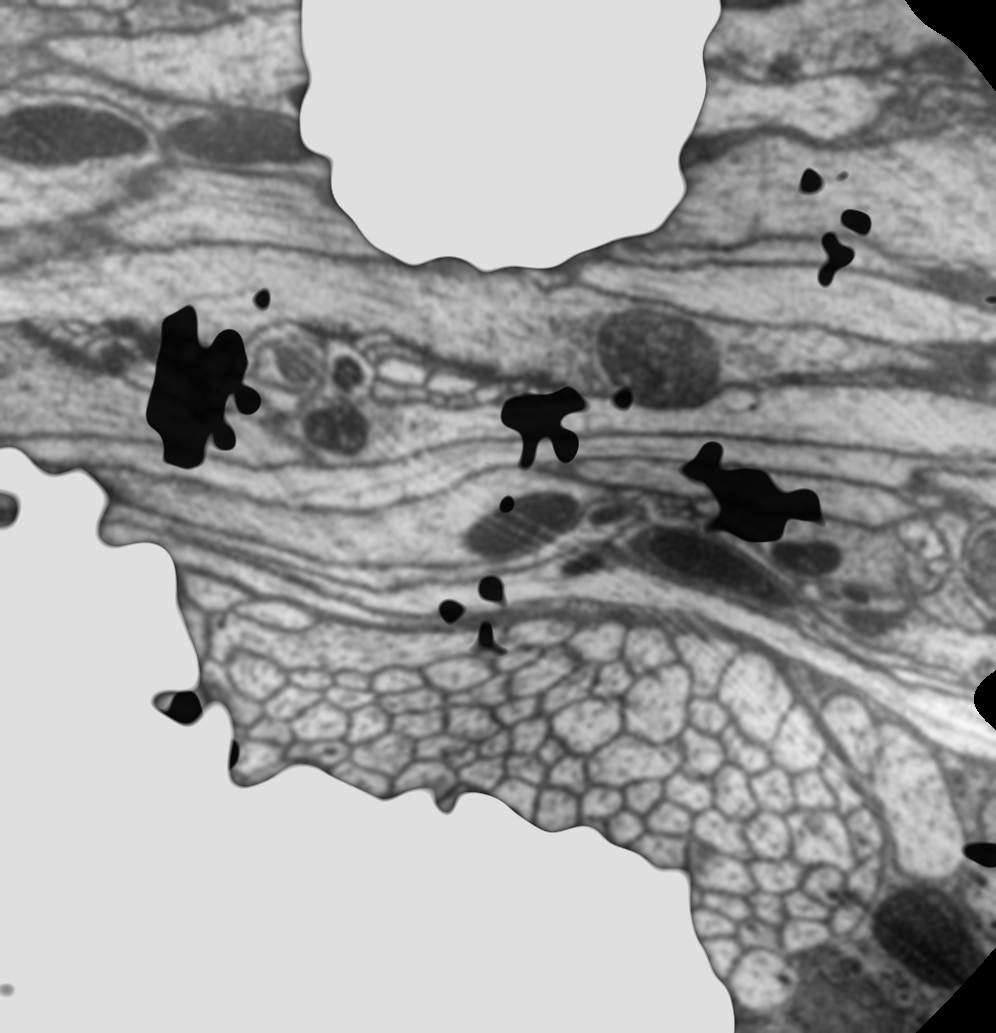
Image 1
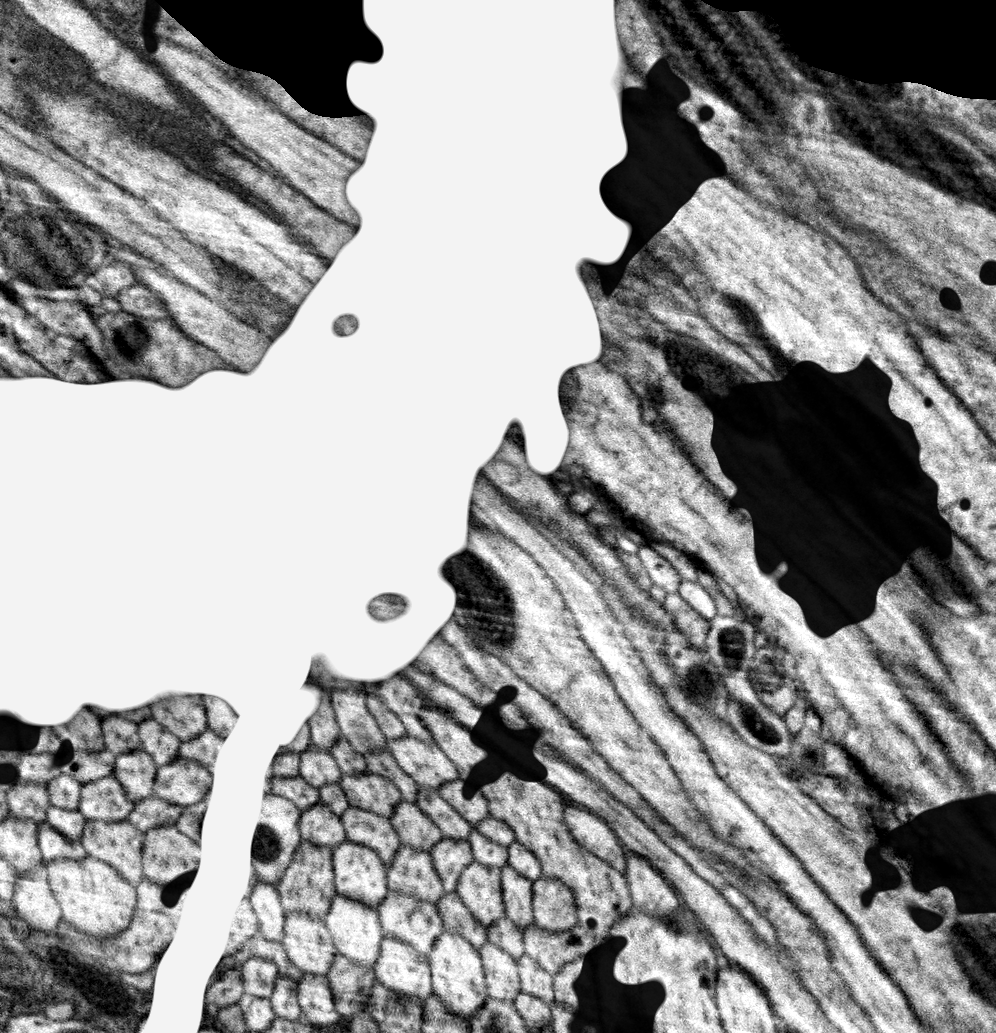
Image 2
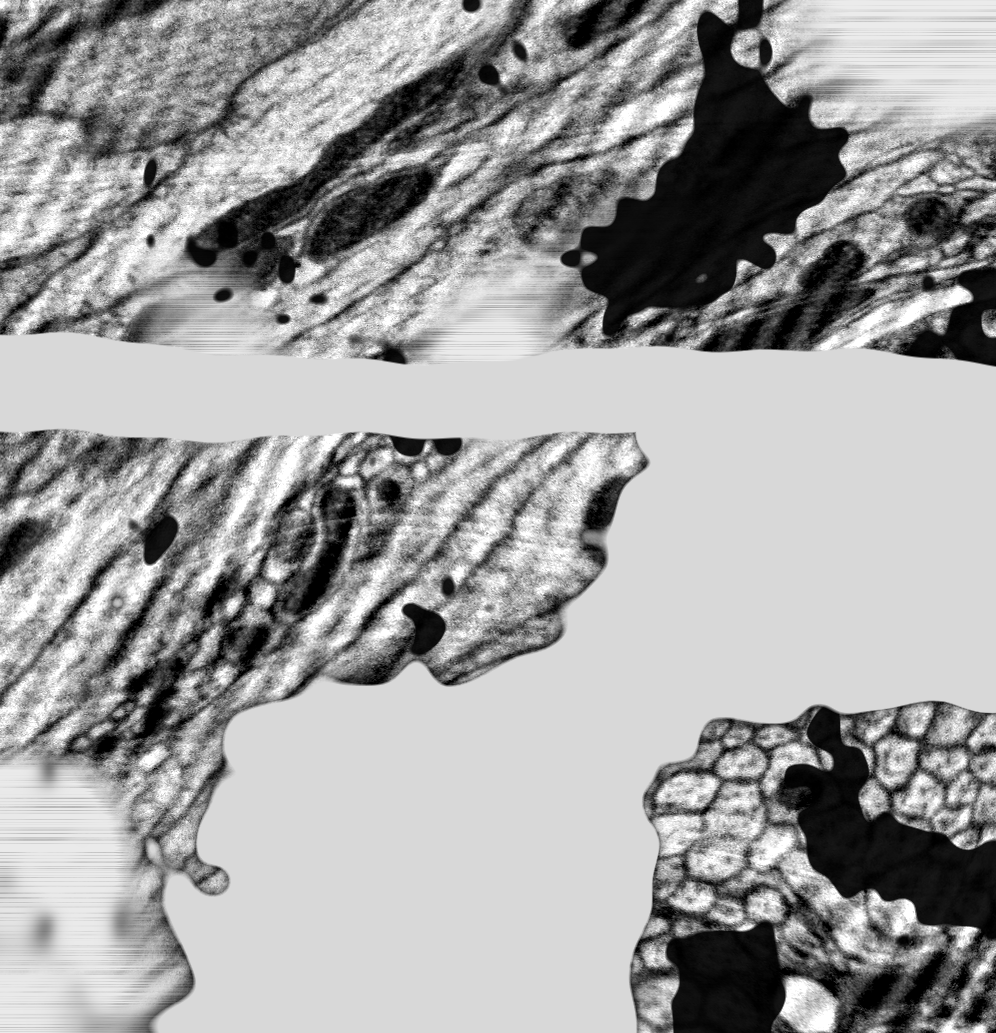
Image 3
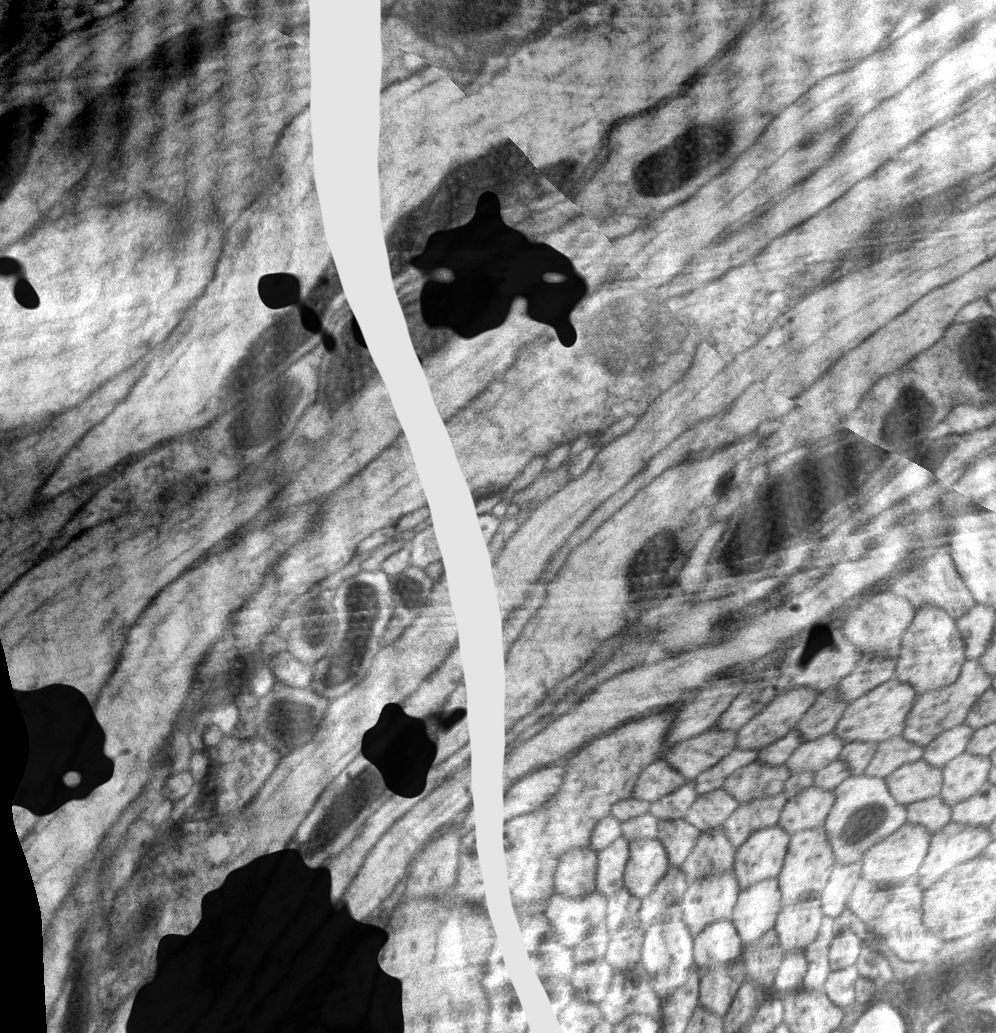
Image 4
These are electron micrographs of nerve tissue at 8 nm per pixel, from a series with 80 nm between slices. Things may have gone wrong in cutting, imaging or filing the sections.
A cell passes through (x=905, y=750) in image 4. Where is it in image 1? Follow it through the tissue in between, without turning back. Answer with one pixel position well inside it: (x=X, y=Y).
(x=566, y=770)

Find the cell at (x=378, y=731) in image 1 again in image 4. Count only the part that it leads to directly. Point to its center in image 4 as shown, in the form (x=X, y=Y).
(x=676, y=835)

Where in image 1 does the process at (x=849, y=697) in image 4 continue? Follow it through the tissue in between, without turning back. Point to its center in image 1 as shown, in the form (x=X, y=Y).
(x=614, y=678)

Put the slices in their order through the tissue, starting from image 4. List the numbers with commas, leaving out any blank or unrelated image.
4, 3, 2, 1

